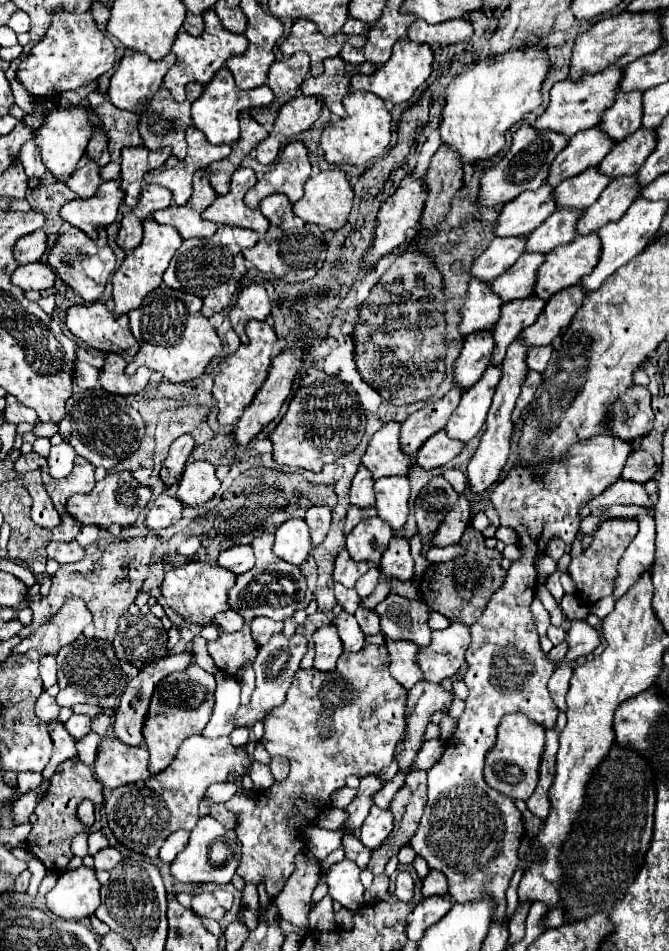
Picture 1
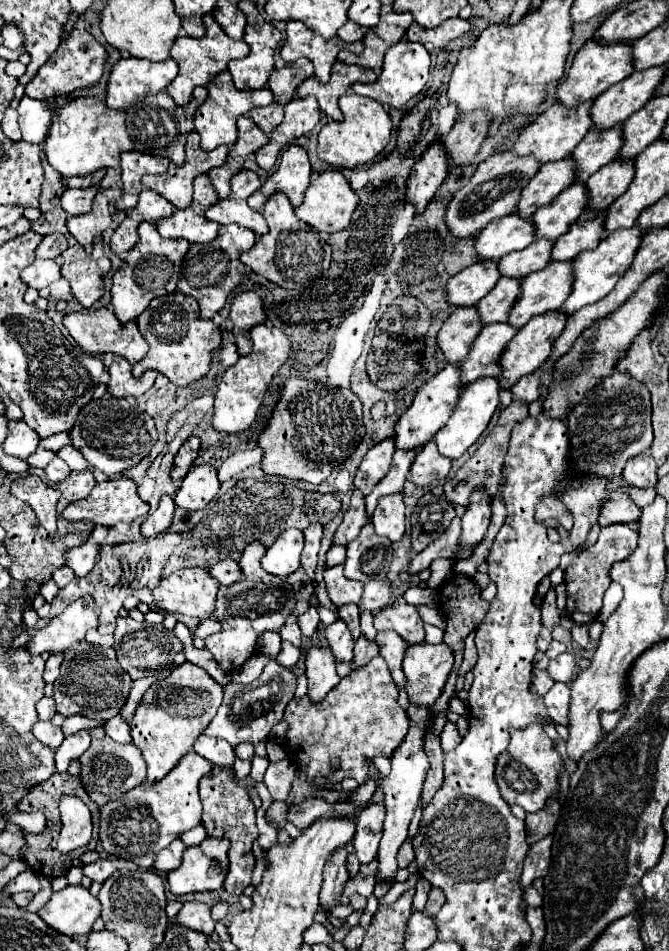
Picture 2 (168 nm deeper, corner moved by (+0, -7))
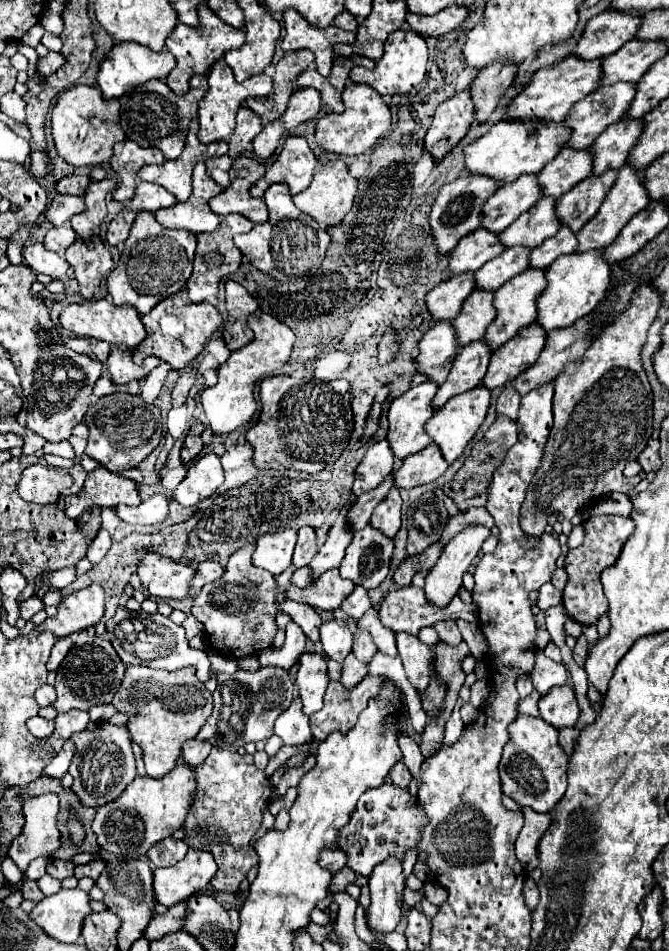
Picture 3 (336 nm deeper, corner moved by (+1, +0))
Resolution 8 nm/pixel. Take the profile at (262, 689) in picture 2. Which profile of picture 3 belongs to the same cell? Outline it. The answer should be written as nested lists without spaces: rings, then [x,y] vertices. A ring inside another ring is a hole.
[[[263,667],[257,673],[235,671],[233,675],[219,673],[217,689],[213,691],[215,709],[197,735],[197,741],[209,741],[221,749],[235,751],[245,743],[265,741],[273,735],[275,719],[287,711],[293,701],[293,681],[281,667]]]

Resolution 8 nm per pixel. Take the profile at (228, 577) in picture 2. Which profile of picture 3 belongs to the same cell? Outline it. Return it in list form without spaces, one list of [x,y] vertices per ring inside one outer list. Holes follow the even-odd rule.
[[[203,561],[203,563],[199,563],[197,571],[195,571],[195,577],[189,583],[191,593],[197,593],[205,583],[221,579],[221,573],[225,573],[225,569],[217,561]]]

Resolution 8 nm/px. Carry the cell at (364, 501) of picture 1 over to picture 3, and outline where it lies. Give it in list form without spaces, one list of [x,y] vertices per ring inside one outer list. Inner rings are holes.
[[[347,503],[339,517],[337,517],[337,523],[331,527],[329,531],[329,537],[325,541],[325,545],[317,551],[317,555],[311,559],[309,563],[309,569],[311,569],[311,583],[313,585],[325,571],[329,569],[337,569],[343,561],[343,555],[345,555],[345,549],[353,537],[353,533],[349,533],[349,529],[345,529],[345,509],[349,509],[351,503]]]

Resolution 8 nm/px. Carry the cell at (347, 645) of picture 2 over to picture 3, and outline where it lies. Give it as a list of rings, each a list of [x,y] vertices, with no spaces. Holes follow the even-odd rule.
[[[331,619],[321,625],[321,645],[329,659],[343,663],[345,657],[351,653],[353,633],[349,625],[341,619]]]

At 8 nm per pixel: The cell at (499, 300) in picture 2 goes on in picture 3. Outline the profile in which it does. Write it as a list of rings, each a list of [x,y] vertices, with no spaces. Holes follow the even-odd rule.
[[[471,293],[465,299],[459,317],[453,319],[457,345],[465,347],[479,341],[485,335],[489,321],[493,321],[493,293]]]

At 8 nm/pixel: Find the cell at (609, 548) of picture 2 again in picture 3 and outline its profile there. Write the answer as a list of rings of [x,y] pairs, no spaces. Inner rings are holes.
[[[603,515],[589,519],[585,525],[585,541],[577,549],[569,549],[565,557],[565,571],[567,571],[567,585],[563,589],[563,605],[567,615],[581,623],[581,625],[597,625],[597,621],[609,613],[607,599],[603,595],[601,585],[601,571],[605,567],[615,565],[615,561],[621,555],[621,549],[629,535],[633,533],[635,525],[629,517],[617,517],[617,515]]]

